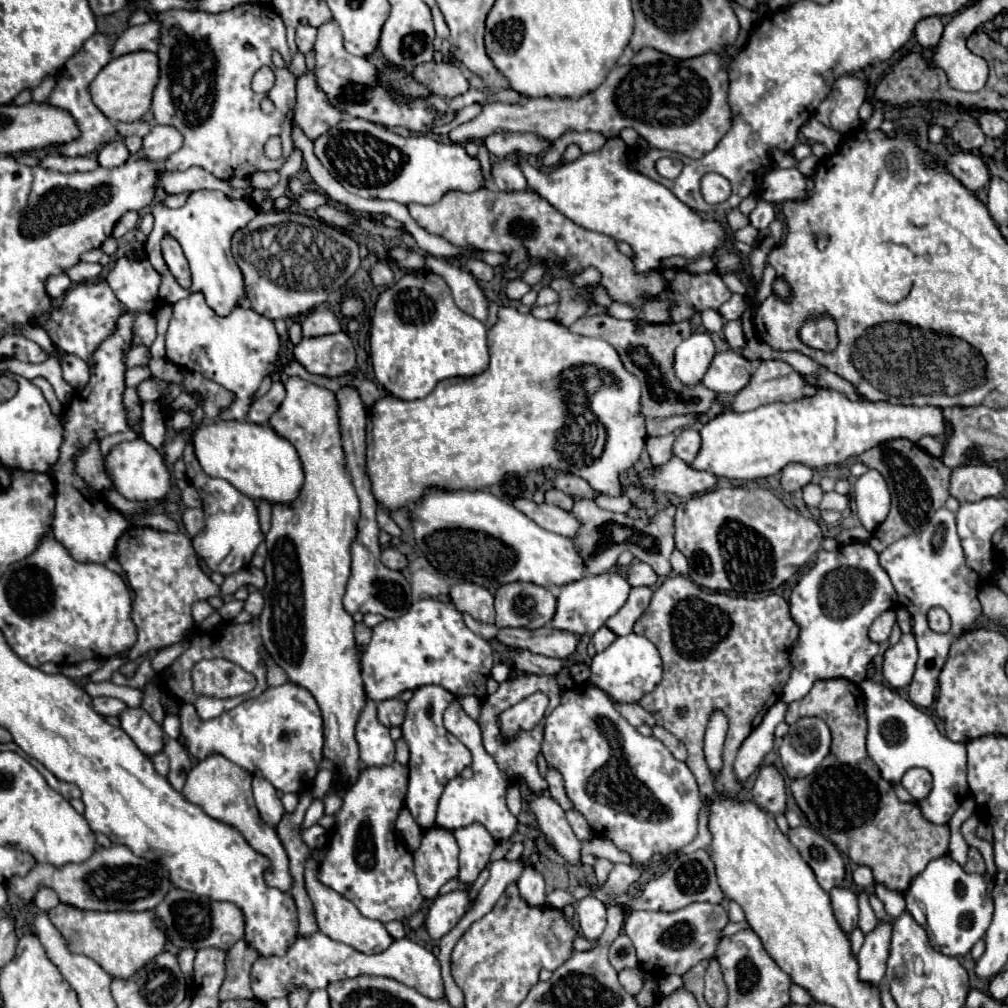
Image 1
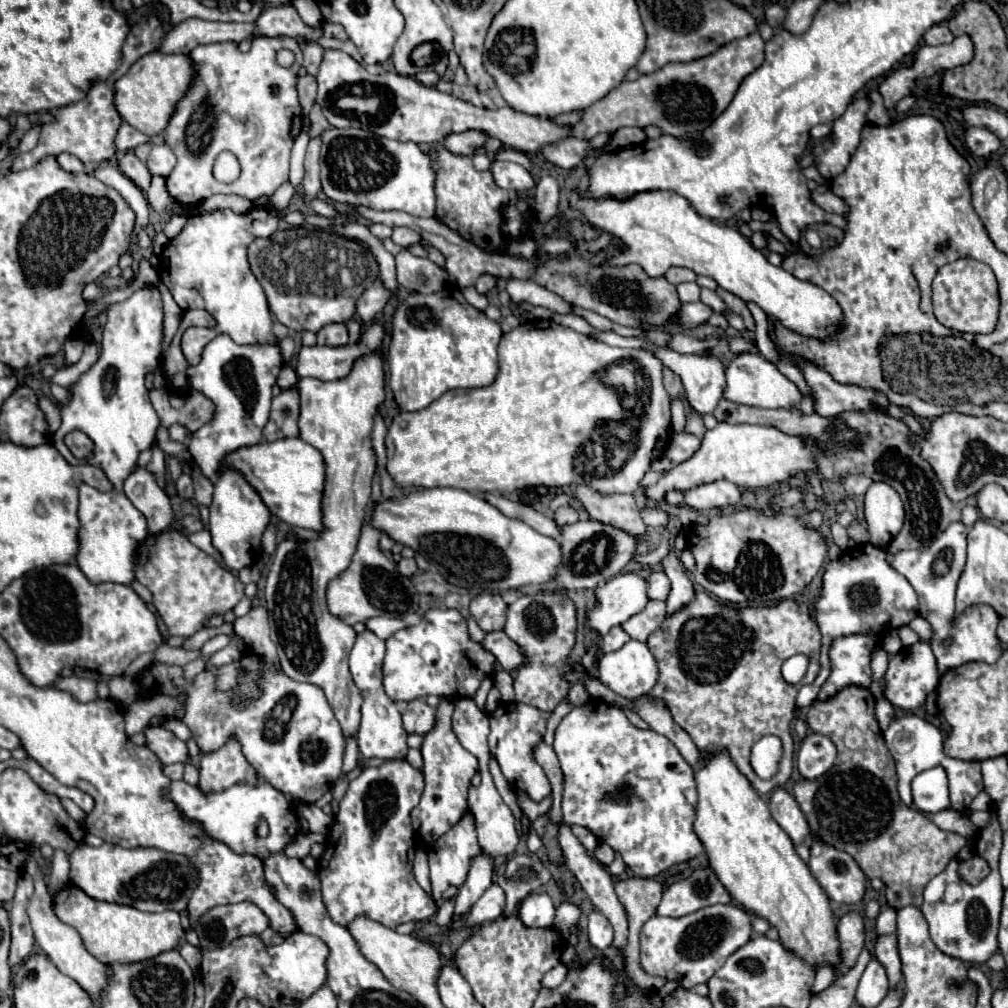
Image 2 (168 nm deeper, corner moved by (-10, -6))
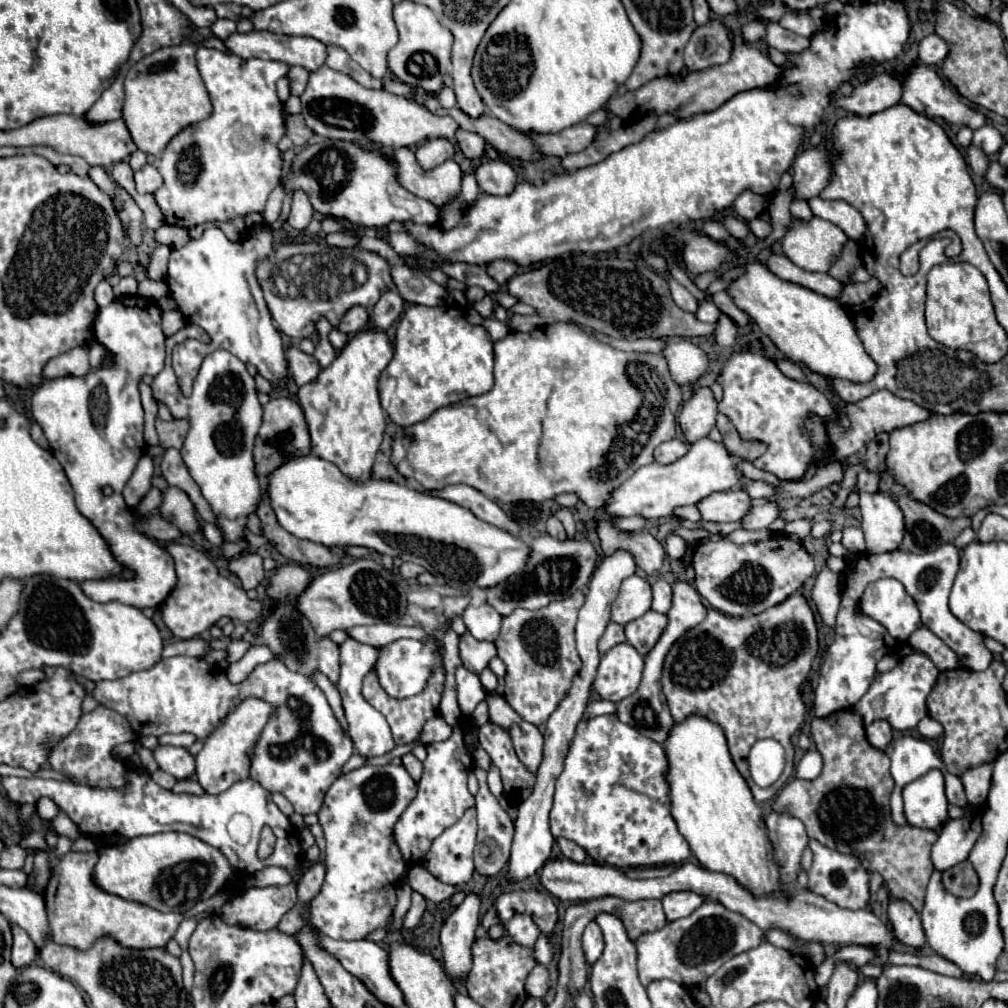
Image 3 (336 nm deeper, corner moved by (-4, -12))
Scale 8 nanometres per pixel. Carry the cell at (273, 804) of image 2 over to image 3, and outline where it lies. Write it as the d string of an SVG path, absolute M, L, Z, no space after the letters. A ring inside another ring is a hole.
M131 770L127 774L127 788L125 790L97 790L81 784L73 784L69 780L43 780L43 778L17 778L17 776L3 776L1 786L5 788L9 800L17 804L37 804L43 796L51 798L77 826L83 834L121 834L125 838L135 838L143 834L159 834L159 832L185 832L191 834L213 848L221 850L229 864L243 874L253 876L255 872L267 866L283 866L291 872L293 878L299 876L299 864L303 858L299 846L299 832L289 822L277 804L271 800L271 792L267 792L261 784L247 778L243 782L235 782L229 790L211 796L193 796L193 794L175 794L171 790L159 788L147 772ZM235 814L243 814L243 844L231 838L229 822ZM269 824L273 834L277 836L273 854L265 860L257 858L257 844L261 828Z

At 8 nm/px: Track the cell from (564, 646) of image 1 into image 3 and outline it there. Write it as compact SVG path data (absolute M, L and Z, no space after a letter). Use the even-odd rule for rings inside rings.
M469 632L465 636L461 636L461 640L459 640L459 654L461 654L463 666L475 674L483 672L487 668L489 660L497 656L493 642L475 640Z

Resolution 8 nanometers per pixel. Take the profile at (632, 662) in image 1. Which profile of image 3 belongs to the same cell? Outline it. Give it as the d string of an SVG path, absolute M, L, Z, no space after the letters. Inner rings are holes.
M627 642L617 644L601 658L593 688L603 700L619 702L639 688L641 672L643 656L633 646L627 646Z

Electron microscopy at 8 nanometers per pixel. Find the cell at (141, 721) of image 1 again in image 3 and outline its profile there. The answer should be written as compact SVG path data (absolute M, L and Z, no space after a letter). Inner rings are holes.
M159 744L153 750L153 756L159 764L159 768L171 776L175 776L177 780L189 778L195 772L195 758L179 746L163 746Z

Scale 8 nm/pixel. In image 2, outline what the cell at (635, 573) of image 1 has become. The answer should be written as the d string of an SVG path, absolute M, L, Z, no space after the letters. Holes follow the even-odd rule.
M655 570L651 576L649 576L649 598L651 600L667 600L669 596L669 590L671 590L671 584L669 584L669 578L663 570Z

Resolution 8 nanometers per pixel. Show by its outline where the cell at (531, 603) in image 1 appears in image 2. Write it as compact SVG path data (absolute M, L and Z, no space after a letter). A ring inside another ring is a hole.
M559 592L521 596L509 604L505 634L523 650L525 656L525 666L517 670L515 678L515 700L535 706L543 712L553 712L569 690L569 682L563 678L567 672L571 672L567 658L575 646L577 634L577 610L573 600Z

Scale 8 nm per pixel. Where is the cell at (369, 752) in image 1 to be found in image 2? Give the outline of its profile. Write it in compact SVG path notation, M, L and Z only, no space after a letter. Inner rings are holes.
M363 630L361 634L357 634L357 642L349 658L349 670L351 670L353 682L357 684L363 696L361 726L357 732L359 752L365 758L405 758L409 748L407 748L407 732L401 722L401 712L397 704L383 692L383 686L381 686L383 656L385 656L385 642L381 638L377 638L369 630Z

